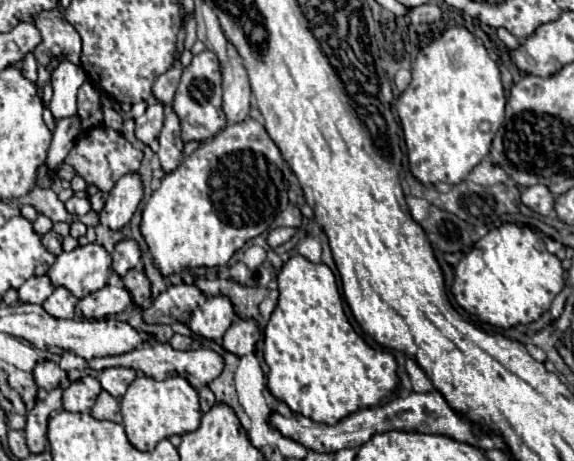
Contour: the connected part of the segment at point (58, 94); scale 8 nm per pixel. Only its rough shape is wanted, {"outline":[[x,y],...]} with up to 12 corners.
{"outline":[[62,61],[52,71],[54,119],[76,115],[84,69]]}

